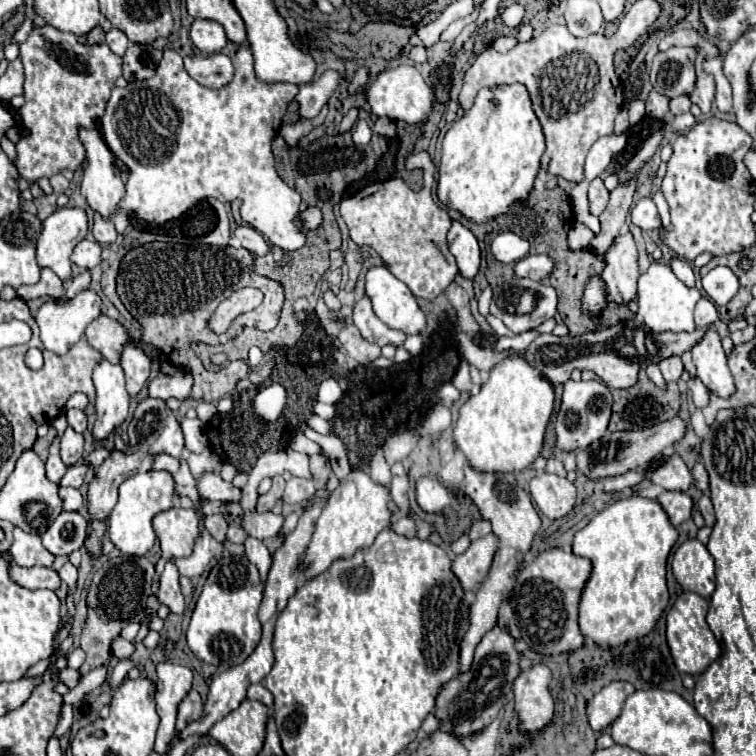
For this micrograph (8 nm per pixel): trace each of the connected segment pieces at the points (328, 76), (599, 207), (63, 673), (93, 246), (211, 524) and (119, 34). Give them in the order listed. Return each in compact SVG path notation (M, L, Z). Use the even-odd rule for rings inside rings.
M325 71L317 81L299 87L299 93L295 95L295 101L299 105L299 119L317 117L321 107L335 91L337 83L339 83L339 75L335 71Z
M597 177L589 183L589 211L591 215L599 215L609 201L609 191L605 189L603 181Z
M65 667L61 671L55 671L55 679L65 683L69 689L73 689L79 681L81 681L81 673L77 669L71 669L71 667Z
M83 239L73 255L71 255L71 263L75 263L77 267L81 269L93 269L101 263L101 247L97 241L91 241L91 239Z
M213 514L206 517L205 527L218 541L224 541L228 523L222 514Z
M113 27L113 29L107 33L107 45L109 45L109 49L111 49L115 55L123 57L125 51L127 51L127 47L129 47L129 39L127 39L127 35L125 35L121 29L115 29L115 27Z

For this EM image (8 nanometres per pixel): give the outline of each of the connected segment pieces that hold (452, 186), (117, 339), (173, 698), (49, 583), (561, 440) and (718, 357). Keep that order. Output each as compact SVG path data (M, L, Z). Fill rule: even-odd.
M523 85L481 89L473 107L455 121L443 139L437 197L477 225L485 225L511 211L515 201L525 201L533 189L545 137Z
M99 315L85 331L85 337L93 349L97 349L109 363L119 365L121 353L127 345L141 347L141 341L135 339L129 329L107 315Z
M157 663L157 713L161 717L155 751L163 753L175 735L175 717L179 701L191 691L193 671L175 663Z
M13 567L11 577L13 581L17 581L19 585L27 589L53 589L55 591L61 585L61 577L57 575L57 571L47 569L47 567L31 567L31 569Z
M569 379L563 389L563 401L561 409L557 415L555 431L557 431L557 449L561 451L573 451L573 449L583 449L591 441L597 441L599 437L605 435L607 423L611 417L611 405L613 405L613 395L607 385L601 381L573 381Z
M707 329L703 339L691 349L693 361L697 365L697 377L705 387L721 397L735 393L733 375L727 365L727 355L721 345L721 335L717 329Z

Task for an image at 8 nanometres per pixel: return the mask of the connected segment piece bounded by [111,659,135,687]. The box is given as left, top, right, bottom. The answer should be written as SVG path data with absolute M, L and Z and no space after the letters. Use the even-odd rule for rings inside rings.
M123 659L123 661L119 661L119 663L115 665L113 673L111 673L111 685L113 685L113 687L119 687L119 685L125 681L127 673L129 673L133 667L135 667L135 663L133 663L131 659Z

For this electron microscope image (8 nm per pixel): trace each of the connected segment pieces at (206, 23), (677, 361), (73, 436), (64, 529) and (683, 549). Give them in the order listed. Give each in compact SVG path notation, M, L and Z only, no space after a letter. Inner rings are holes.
M195 19L191 25L191 39L195 47L203 53L217 53L227 45L223 25L211 19Z
M673 355L673 357L667 357L659 363L659 369L665 377L665 381L679 381L681 373L683 373L683 363L681 363L681 357L679 355Z
M71 427L61 437L61 459L65 465L77 465L83 459L83 435Z
M63 511L51 525L49 529L43 533L43 545L47 551L51 551L53 555L69 555L73 549L81 549L81 545L85 543L85 535L87 535L87 521L81 513L69 513Z
M687 539L673 555L673 575L677 583L709 599L715 589L715 561L699 539Z

